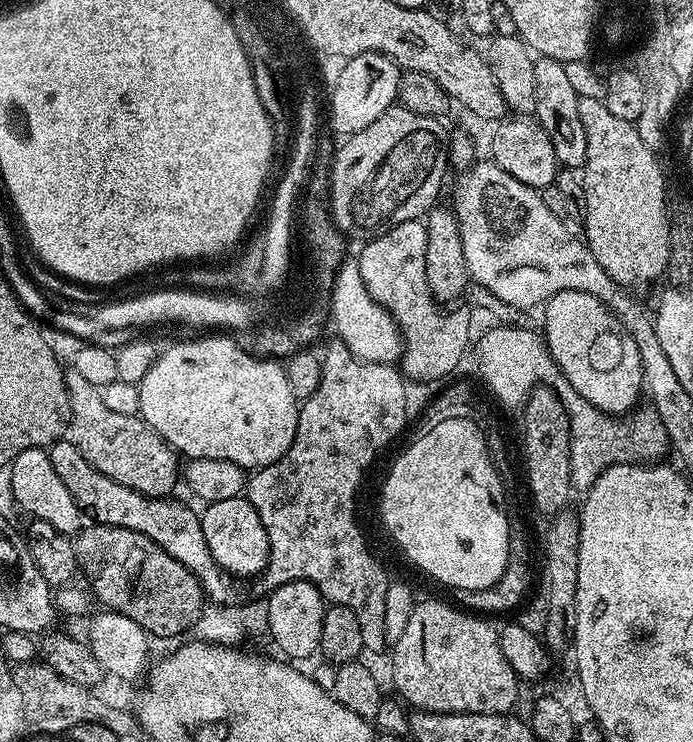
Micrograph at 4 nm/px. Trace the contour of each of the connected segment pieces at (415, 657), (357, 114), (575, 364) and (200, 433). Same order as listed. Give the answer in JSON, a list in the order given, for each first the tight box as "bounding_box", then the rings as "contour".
[{"bounding_box":[392,599,518,713],"contour":[[[422,599],[415,605],[413,612],[410,614],[406,630],[403,630],[402,636],[398,638],[392,651],[392,684],[397,688],[399,699],[405,705],[411,706],[413,709],[421,712],[506,712],[511,713],[512,708],[516,704],[516,684],[518,685],[518,677],[516,671],[510,666],[510,662],[506,662],[506,658],[502,654],[502,646],[500,645],[500,637],[497,629],[491,628],[487,624],[487,619],[481,618],[479,615],[473,614],[468,610],[461,610],[459,607],[451,608],[448,604],[443,604],[440,600],[424,600]]]},{"bounding_box":[328,52,402,138],"contour":[[[367,52],[345,59],[344,69],[336,76],[336,85],[332,88],[332,105],[328,112],[332,115],[331,131],[337,137],[347,138],[366,130],[374,118],[393,107],[400,94],[400,73],[402,69],[381,52]]]},{"bounding_box":[542,290,644,414],"contour":[[[566,290],[562,294],[553,296],[543,312],[542,335],[548,342],[548,353],[560,367],[561,377],[568,380],[570,386],[574,386],[574,390],[578,390],[578,394],[582,394],[582,398],[589,400],[598,411],[609,414],[628,411],[631,413],[633,411],[631,408],[639,402],[640,396],[642,400],[644,371],[640,348],[634,342],[632,335],[622,326],[620,317],[611,312],[598,298],[594,298],[594,294],[586,294],[578,290]]]},{"bounding_box":[138,334,300,470],"contour":[[[208,334],[205,340],[188,340],[185,344],[176,344],[173,348],[165,347],[160,356],[150,368],[150,374],[142,378],[138,385],[140,390],[140,411],[139,415],[152,427],[152,431],[161,436],[168,444],[168,447],[175,450],[181,457],[194,459],[222,459],[226,462],[236,463],[245,470],[259,470],[268,464],[278,462],[286,450],[290,450],[290,442],[294,442],[294,434],[298,426],[300,409],[294,394],[290,390],[290,382],[286,382],[286,374],[283,367],[275,360],[257,358],[251,352],[245,350],[239,343],[227,340],[224,334]]]}]

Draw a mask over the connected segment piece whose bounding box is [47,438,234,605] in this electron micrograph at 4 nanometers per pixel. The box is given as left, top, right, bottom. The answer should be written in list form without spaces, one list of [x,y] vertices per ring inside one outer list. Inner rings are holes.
[[[61,438],[47,449],[54,470],[70,490],[81,511],[95,523],[132,529],[144,534],[160,545],[165,552],[190,570],[204,589],[204,595],[211,603],[227,605],[232,592],[233,577],[214,562],[206,540],[202,534],[200,516],[188,507],[172,500],[173,498],[144,496],[141,492],[122,486],[113,479],[106,478],[72,443],[71,439]]]

